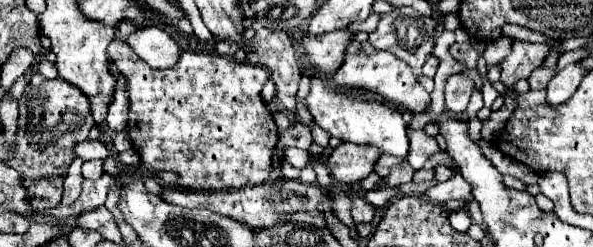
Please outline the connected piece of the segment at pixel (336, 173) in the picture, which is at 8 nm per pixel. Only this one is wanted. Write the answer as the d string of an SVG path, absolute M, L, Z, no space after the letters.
M340 143L332 149L328 157L328 167L332 179L338 183L356 183L368 177L374 169L380 151L372 145L354 145L354 143Z

